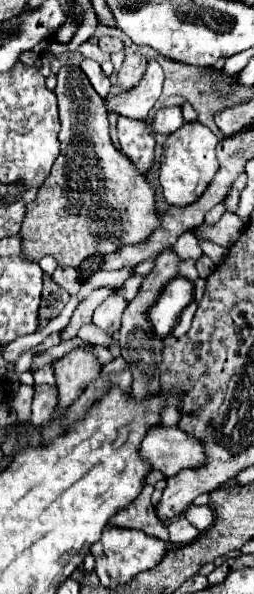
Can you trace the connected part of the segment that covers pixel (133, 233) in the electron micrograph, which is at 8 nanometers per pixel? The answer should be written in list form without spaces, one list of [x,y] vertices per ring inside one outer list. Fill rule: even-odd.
[[[69,64],[57,72],[55,96],[61,118],[61,152],[51,168],[51,174],[43,180],[39,194],[33,202],[27,204],[19,234],[23,236],[23,250],[27,258],[41,260],[43,256],[51,254],[61,266],[79,268],[79,264],[89,256],[105,256],[107,250],[117,250],[115,246],[139,244],[147,240],[159,228],[161,220],[155,214],[155,192],[151,184],[143,174],[135,172],[133,164],[113,146],[109,138],[109,122],[103,98],[93,90],[79,66]]]

